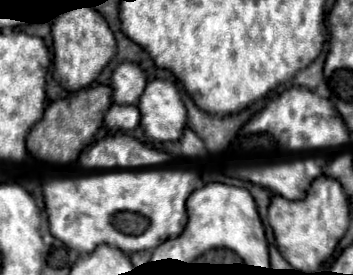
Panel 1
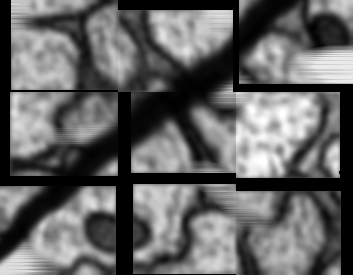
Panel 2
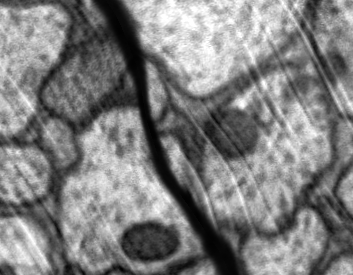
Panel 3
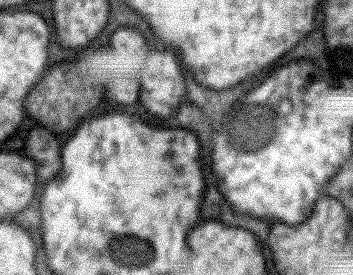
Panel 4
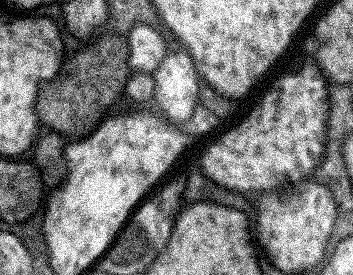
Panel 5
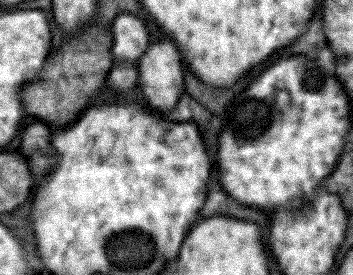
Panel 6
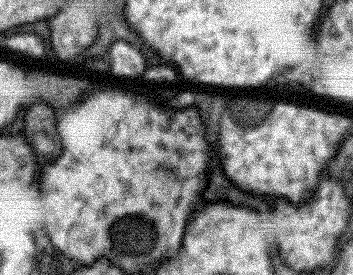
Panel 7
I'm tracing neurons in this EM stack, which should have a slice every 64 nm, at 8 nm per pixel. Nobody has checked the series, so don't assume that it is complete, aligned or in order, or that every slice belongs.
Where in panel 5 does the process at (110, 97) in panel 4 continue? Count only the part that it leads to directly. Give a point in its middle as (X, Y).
(141, 86)

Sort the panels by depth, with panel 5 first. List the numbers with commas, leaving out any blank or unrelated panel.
5, 6, 7, 3, 4, 2, 1

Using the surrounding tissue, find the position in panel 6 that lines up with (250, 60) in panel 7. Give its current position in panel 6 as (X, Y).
(254, 36)

